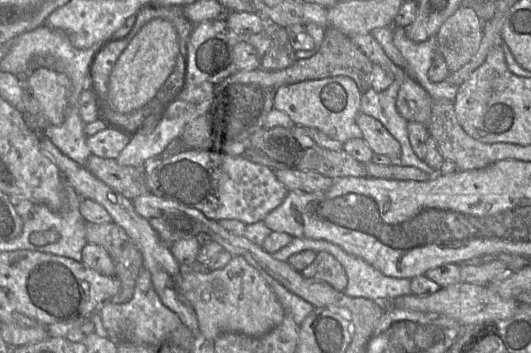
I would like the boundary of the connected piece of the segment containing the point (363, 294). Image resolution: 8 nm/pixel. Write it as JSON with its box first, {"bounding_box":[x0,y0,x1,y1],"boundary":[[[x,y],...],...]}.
{"bounding_box":[271,238,411,304],"boundary":[[[293,238],[290,244],[271,255],[278,261],[288,263],[288,260],[291,257],[305,250],[328,252],[342,264],[348,275],[348,286],[345,290],[345,294],[352,298],[366,298],[385,304],[387,302],[393,301],[400,296],[411,295],[410,279],[386,276],[380,270],[373,267],[362,258],[349,254],[340,246],[326,240]]]}

